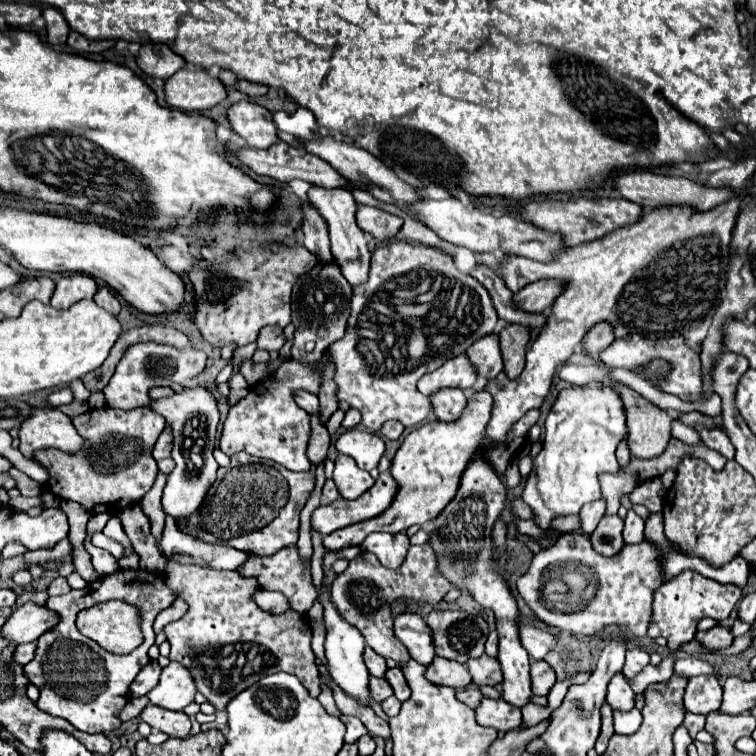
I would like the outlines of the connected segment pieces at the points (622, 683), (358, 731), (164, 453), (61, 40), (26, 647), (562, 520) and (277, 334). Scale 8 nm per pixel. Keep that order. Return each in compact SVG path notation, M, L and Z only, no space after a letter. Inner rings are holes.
M616 674L610 680L606 702L612 706L612 710L620 710L620 712L628 712L634 708L634 692L622 674Z
M340 716L340 720L344 722L344 726L346 726L346 736L344 736L344 742L356 742L360 736L364 736L368 730L366 730L366 726L358 720L358 718L354 718L354 716Z
M164 428L164 432L160 434L160 438L158 438L156 446L154 446L156 460L168 458L170 456L170 450L172 450L172 430L170 428Z
M44 8L42 10L42 18L46 20L46 38L50 46L60 46L66 44L68 38L68 22L64 20L64 16L56 10L56 8Z
M36 642L16 646L16 650L14 650L14 654L12 654L14 664L22 664L22 666L28 664L28 660L32 660L32 652L34 652L34 648L36 648Z
M558 516L552 520L552 528L560 534L576 532L580 528L580 518L578 516Z
M264 326L258 334L258 350L266 350L266 352L278 352L284 344L284 334L280 328L276 326Z

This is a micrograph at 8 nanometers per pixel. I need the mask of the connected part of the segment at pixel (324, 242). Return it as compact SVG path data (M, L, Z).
M304 204L304 246L318 258L320 264L330 264L332 254L330 254L330 240L328 240L328 226L324 218L308 204Z

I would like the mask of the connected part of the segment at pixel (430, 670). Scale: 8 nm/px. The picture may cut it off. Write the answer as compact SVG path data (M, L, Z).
M434 658L432 664L426 668L424 674L432 684L438 686L450 686L454 690L466 688L472 682L472 676L468 668L456 660L446 660L446 658Z

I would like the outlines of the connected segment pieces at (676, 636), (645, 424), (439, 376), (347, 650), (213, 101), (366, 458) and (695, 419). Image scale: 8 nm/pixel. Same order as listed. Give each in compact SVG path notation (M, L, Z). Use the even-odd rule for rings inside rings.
M682 572L672 580L664 582L658 592L654 594L652 606L652 620L648 626L648 636L664 636L668 640L668 648L676 650L680 644L690 642L696 624L702 618L714 618L716 622L724 622L736 604L742 598L742 588L734 584L718 584L716 580L704 578L698 572Z
M616 384L622 394L622 402L628 416L628 450L632 458L658 458L670 442L670 424L672 418L650 404L646 398L634 390Z
M464 354L464 356L444 362L438 370L424 374L418 380L418 390L430 398L432 394L436 394L442 388L466 390L466 388L472 388L474 382L476 382L476 372L474 372L468 356Z
M322 582L320 588L320 596L318 596L322 608L324 608L324 626L326 626L326 640L324 640L324 650L326 650L326 660L328 660L328 668L334 670L334 682L350 696L354 696L360 704L368 704L370 692L368 692L368 670L364 666L362 660L362 652L364 652L364 638L360 636L360 632L356 632L356 628L352 628L348 622L342 620L342 616L338 614L338 610L334 608L332 600L330 600L330 592L328 586Z
M182 68L164 82L164 90L168 104L182 112L204 112L226 100L224 84L210 76L204 68Z
M352 428L352 430L346 430L336 440L336 450L340 454L352 456L362 470L372 470L378 466L378 460L382 458L386 446L378 434L372 434L360 428Z
M686 412L686 414L680 414L680 416L678 416L678 420L680 420L682 424L688 424L688 426L702 424L702 426L706 426L708 430L712 430L712 428L720 428L720 426L716 426L716 424L714 424L714 420L712 420L712 418L704 416L702 412Z

